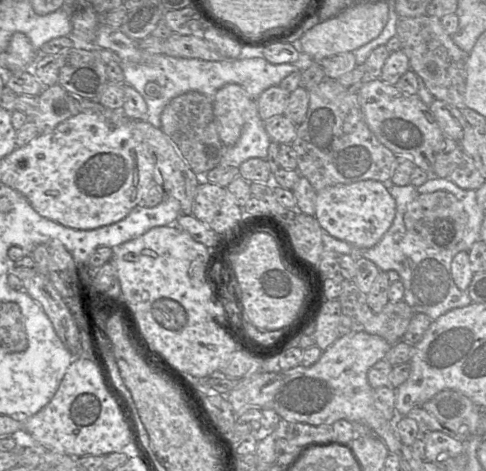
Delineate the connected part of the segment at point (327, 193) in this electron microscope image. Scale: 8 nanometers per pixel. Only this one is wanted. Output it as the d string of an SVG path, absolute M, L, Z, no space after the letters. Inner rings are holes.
M362 180L325 187L316 193L314 217L331 236L358 248L376 245L392 225L396 203L387 186L377 180Z

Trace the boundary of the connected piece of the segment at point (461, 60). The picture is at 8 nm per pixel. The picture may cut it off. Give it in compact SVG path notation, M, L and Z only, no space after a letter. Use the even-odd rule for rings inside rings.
M428 14L399 18L396 36L401 41L401 50L409 59L410 69L417 74L434 99L445 101L460 110L464 109L469 54L454 43L451 35L444 30L440 18Z

